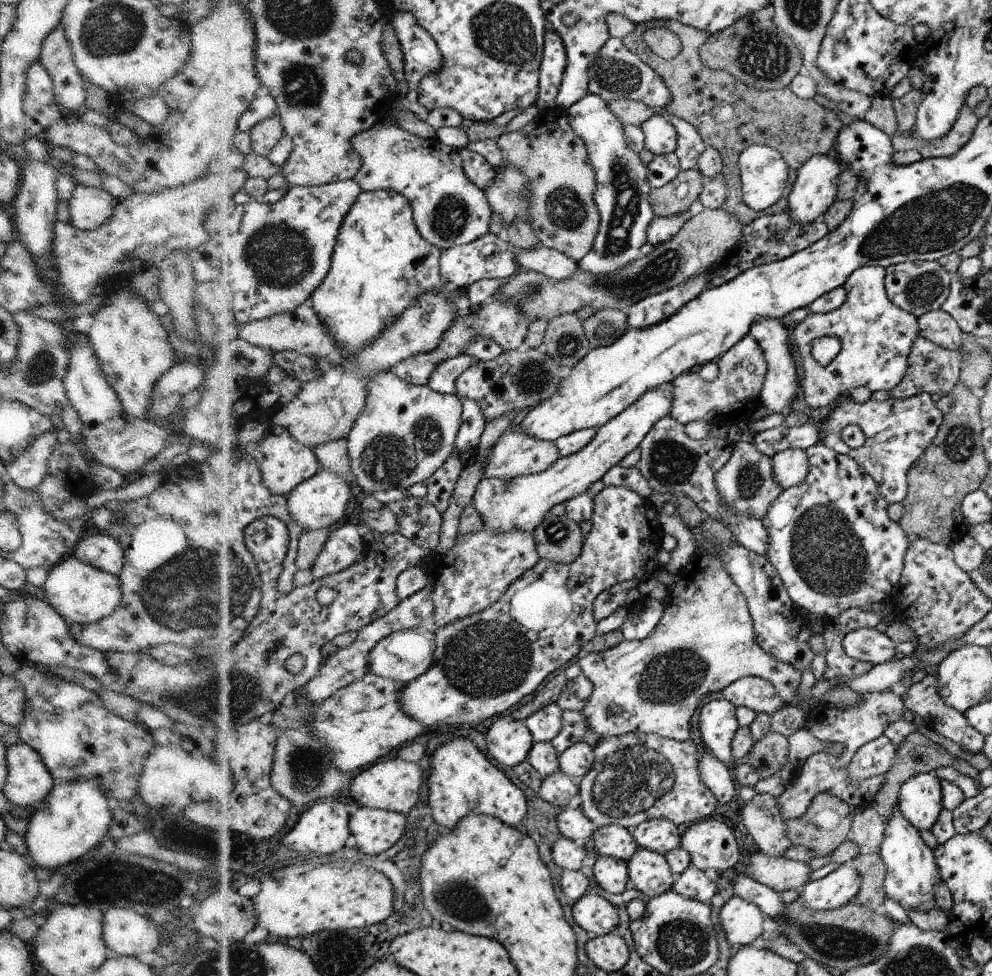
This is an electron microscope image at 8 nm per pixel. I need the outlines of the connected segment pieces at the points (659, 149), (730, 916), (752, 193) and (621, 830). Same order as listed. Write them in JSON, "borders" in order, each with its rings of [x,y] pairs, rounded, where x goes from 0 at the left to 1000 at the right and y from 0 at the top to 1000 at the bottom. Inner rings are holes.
{"borders":[[[[661,115],[645,131],[649,136],[649,150],[659,160],[678,157],[683,150],[683,135],[669,116]]],[[[739,918],[726,932],[726,949],[736,973],[755,968],[768,956],[769,934],[761,926]]],[[[756,149],[746,158],[750,206],[758,215],[772,216],[791,198],[791,169],[785,157],[772,149]]],[[[627,845],[602,847],[597,859],[602,876],[616,877],[633,883],[645,868],[639,856]]]]}

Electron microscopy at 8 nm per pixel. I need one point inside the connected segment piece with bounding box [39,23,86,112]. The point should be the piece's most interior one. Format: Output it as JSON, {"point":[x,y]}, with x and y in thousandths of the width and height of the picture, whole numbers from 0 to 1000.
{"point":[56,57]}

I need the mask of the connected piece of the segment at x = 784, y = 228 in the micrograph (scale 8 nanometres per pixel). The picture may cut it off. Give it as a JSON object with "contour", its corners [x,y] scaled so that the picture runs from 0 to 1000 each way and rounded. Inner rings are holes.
{"contour":[[[790,215],[786,218],[768,220],[749,233],[749,240],[744,246],[744,250],[734,260],[730,261],[724,269],[716,274],[713,284],[716,286],[713,295],[725,294],[750,278],[757,275],[781,269],[785,266],[793,265],[803,258],[809,257],[825,248],[831,242],[837,240],[838,235],[829,223],[813,230],[804,230],[797,225],[796,218]]]}

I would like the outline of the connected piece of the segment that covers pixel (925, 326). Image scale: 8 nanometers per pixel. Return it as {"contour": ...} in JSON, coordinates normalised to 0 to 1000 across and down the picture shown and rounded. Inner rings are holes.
{"contour":[[[949,316],[925,325],[926,345],[940,349],[943,353],[958,358],[962,361],[970,357],[970,340],[961,324],[952,320]]]}

